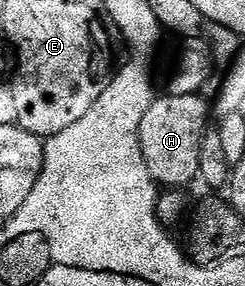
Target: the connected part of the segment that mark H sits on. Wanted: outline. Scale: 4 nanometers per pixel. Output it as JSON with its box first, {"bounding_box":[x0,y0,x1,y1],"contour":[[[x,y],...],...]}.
{"bounding_box":[140,95,209,189],"contour":[[[203,95],[174,96],[153,99],[150,110],[142,118],[140,127],[140,149],[152,179],[165,189],[188,186],[200,174],[198,158],[204,134],[209,127],[208,104]]]}

